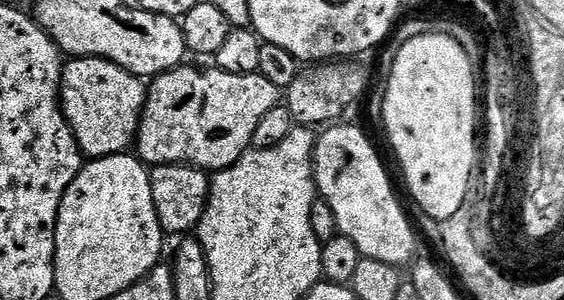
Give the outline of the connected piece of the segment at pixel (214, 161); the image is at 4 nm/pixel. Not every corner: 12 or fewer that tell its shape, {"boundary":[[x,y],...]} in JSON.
{"boundary":[[181,64],[147,83],[149,168],[226,170],[282,92]]}

